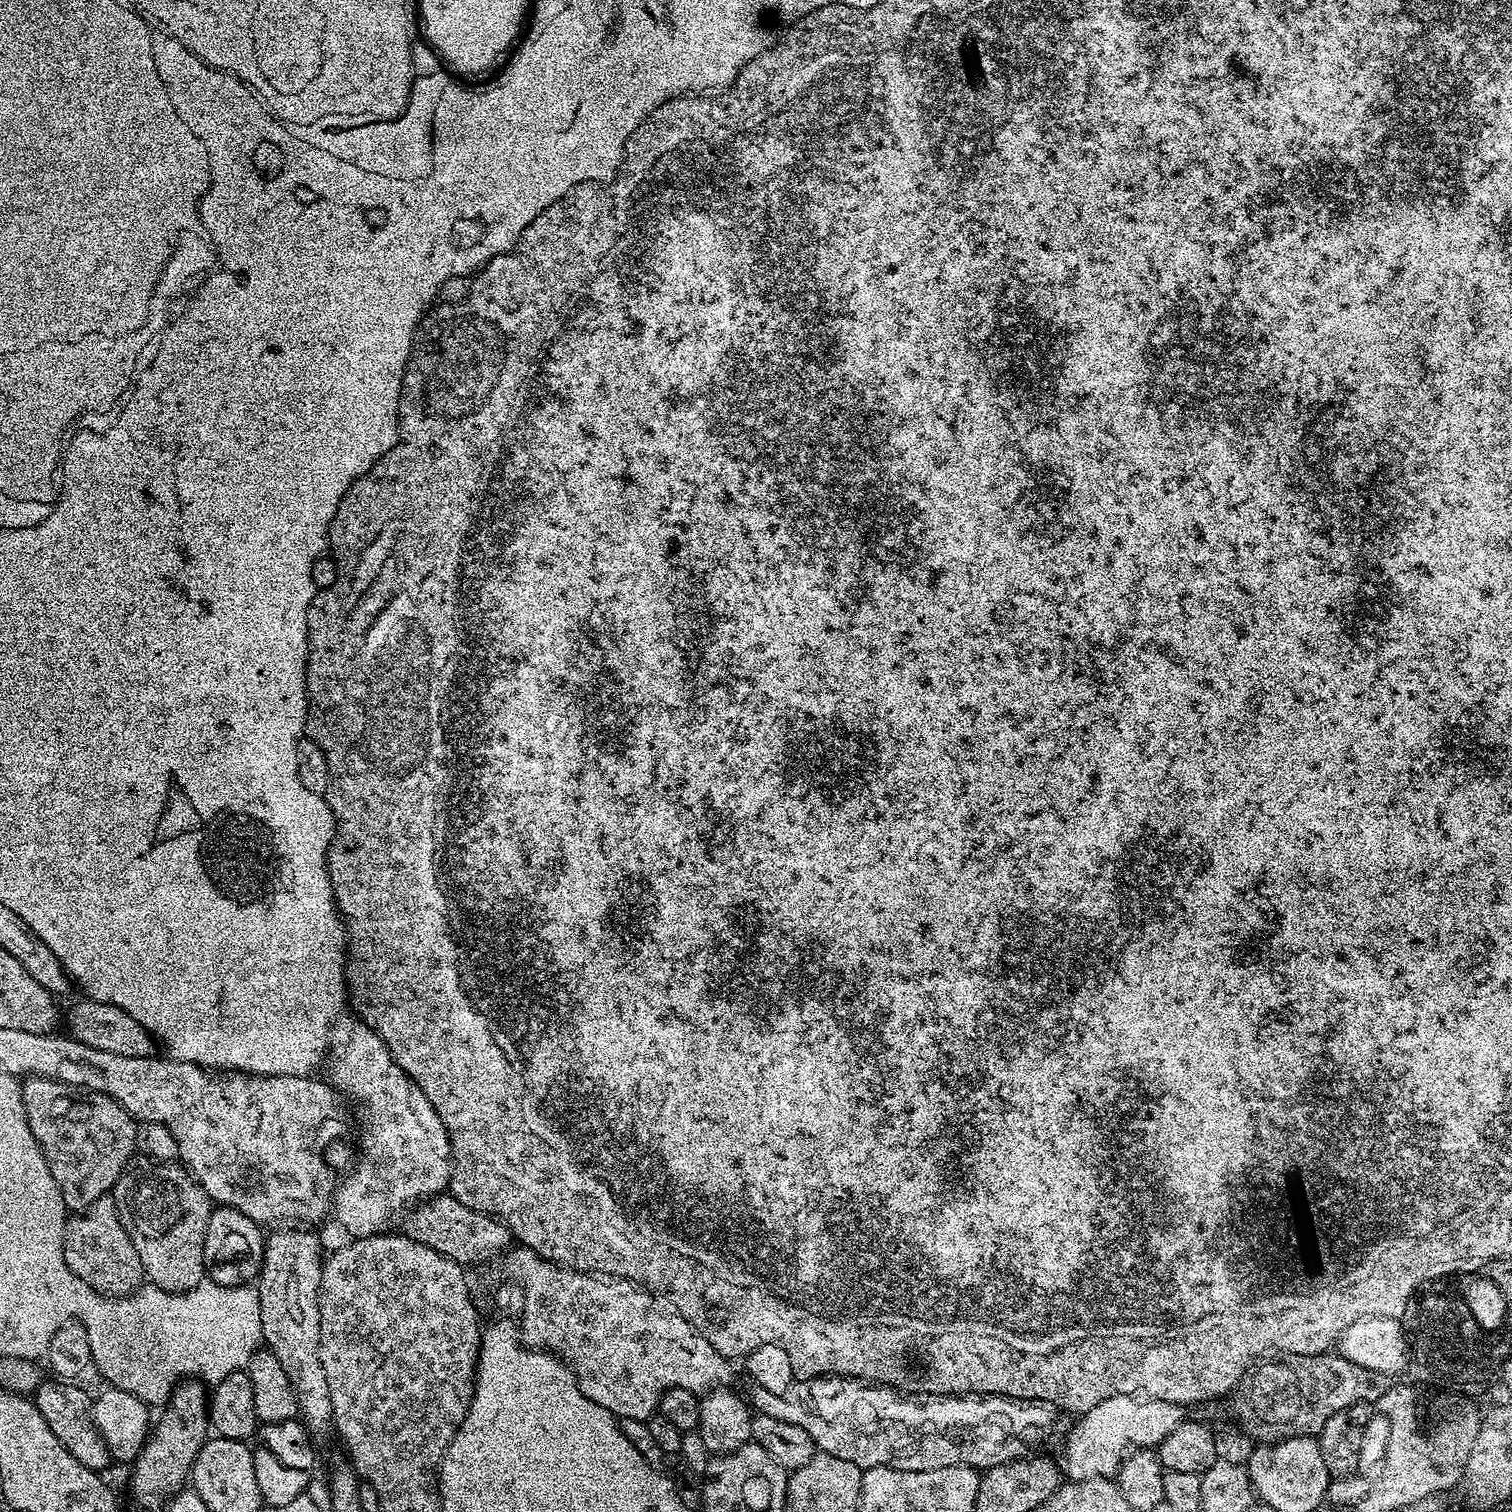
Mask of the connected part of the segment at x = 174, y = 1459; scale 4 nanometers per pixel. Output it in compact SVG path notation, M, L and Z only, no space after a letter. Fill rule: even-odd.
M188 1378L177 1384L167 1408L131 1465L132 1492L140 1504L164 1502L181 1491L189 1483L201 1446L210 1439L210 1396L199 1379Z

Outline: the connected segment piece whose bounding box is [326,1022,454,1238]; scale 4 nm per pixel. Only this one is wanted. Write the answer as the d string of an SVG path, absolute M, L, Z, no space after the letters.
M355 1022L344 1033L339 1033L334 1044L334 1055L327 1061L327 1079L337 1092L349 1101L364 1104L364 1133L360 1136L360 1161L348 1181L341 1183L334 1193L334 1220L341 1224L352 1238L379 1236L387 1233L392 1223L403 1217L413 1206L430 1196L441 1195L449 1187L454 1171L452 1143L438 1110L422 1094L422 1090L398 1066L386 1042L372 1028Z

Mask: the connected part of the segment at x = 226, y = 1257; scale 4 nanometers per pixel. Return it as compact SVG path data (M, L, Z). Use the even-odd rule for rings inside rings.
M213 1207L204 1239L206 1274L214 1283L224 1287L251 1285L263 1266L266 1243L265 1229L254 1223L237 1208Z

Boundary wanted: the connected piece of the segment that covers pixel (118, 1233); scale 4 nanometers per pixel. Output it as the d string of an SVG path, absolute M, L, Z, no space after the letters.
M111 1195L98 1198L83 1214L72 1214L67 1217L64 1226L64 1257L66 1266L78 1274L93 1290L104 1296L124 1297L130 1295L141 1284L145 1283L142 1258L130 1242L130 1234L116 1213L116 1202Z

